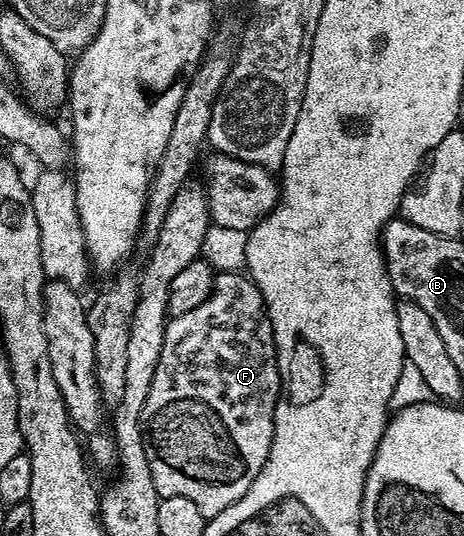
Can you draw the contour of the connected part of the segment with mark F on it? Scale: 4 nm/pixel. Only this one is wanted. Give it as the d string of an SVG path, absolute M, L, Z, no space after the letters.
M218 272L214 275L214 287L208 296L208 300L204 300L204 304L200 304L200 308L192 308L192 312L184 312L184 316L176 316L170 318L166 323L166 331L164 332L164 348L160 348L160 364L156 364L156 376L152 376L152 388L148 388L148 400L144 400L144 412L142 413L142 439L144 440L144 448L148 456L148 468L152 472L152 484L156 484L156 492L159 499L168 496L184 496L187 500L192 500L192 504L196 504L196 508L200 508L207 520L216 517L220 512L224 512L224 508L228 508L232 504L236 504L236 500L240 500L240 496L244 496L244 492L248 492L248 488L252 488L252 480L256 480L256 476L260 476L260 468L264 468L264 464L270 455L272 448L272 436L274 435L274 413L276 412L276 404L278 396L282 393L282 377L278 371L278 357L276 356L276 344L274 343L274 333L272 332L272 324L270 317L266 311L266 301L260 292L260 288L256 288L256 284L250 277L242 272Z

